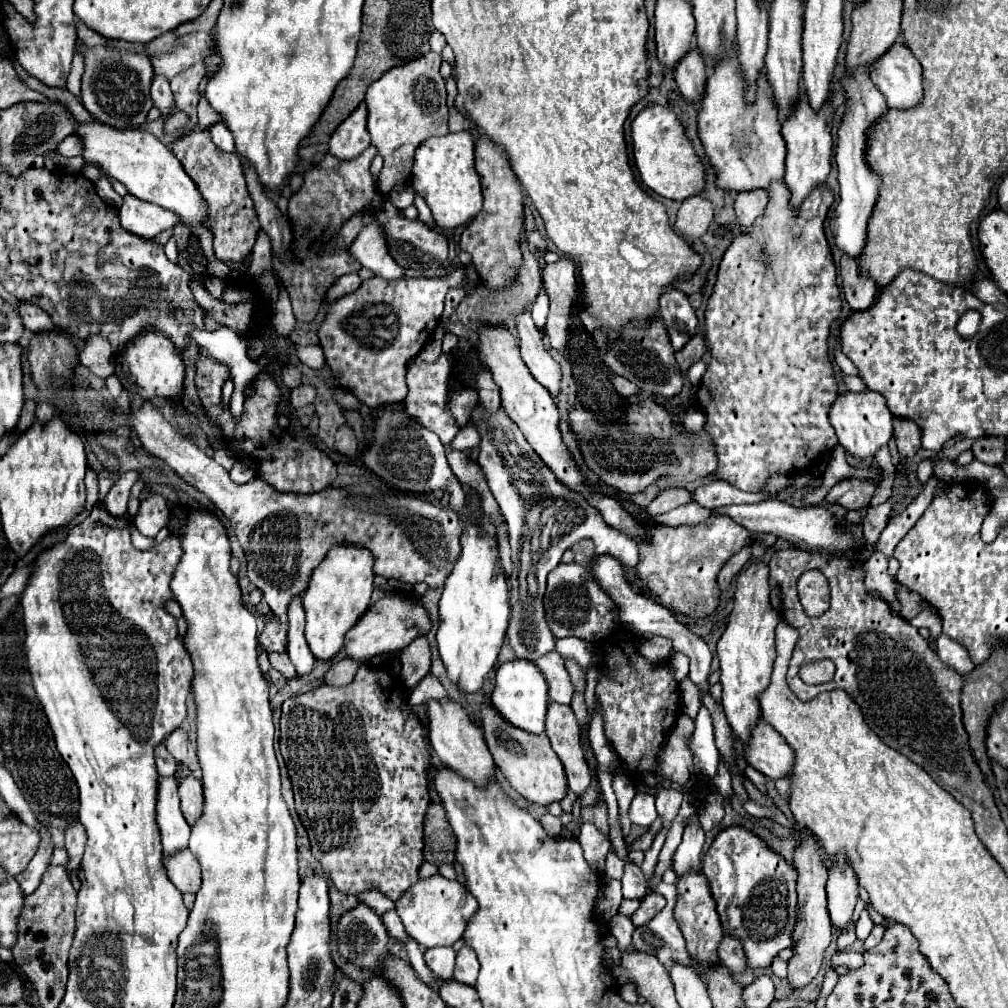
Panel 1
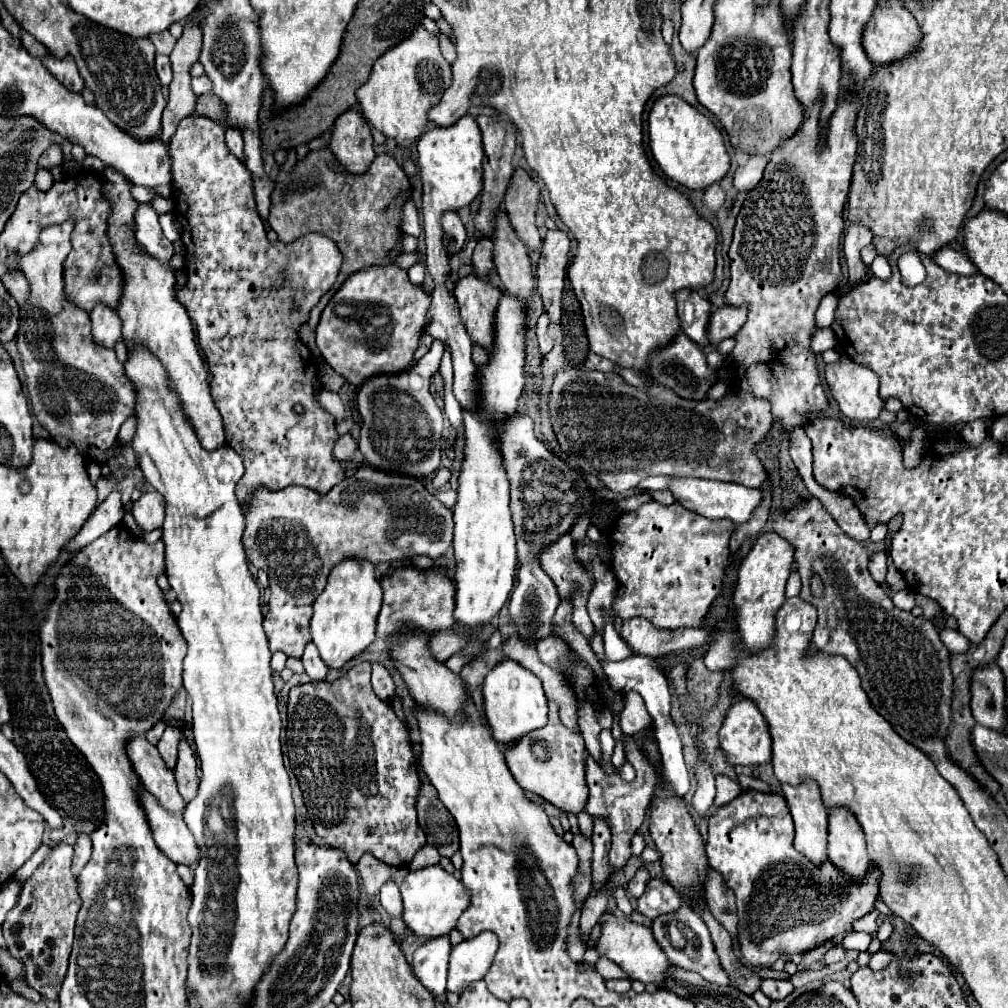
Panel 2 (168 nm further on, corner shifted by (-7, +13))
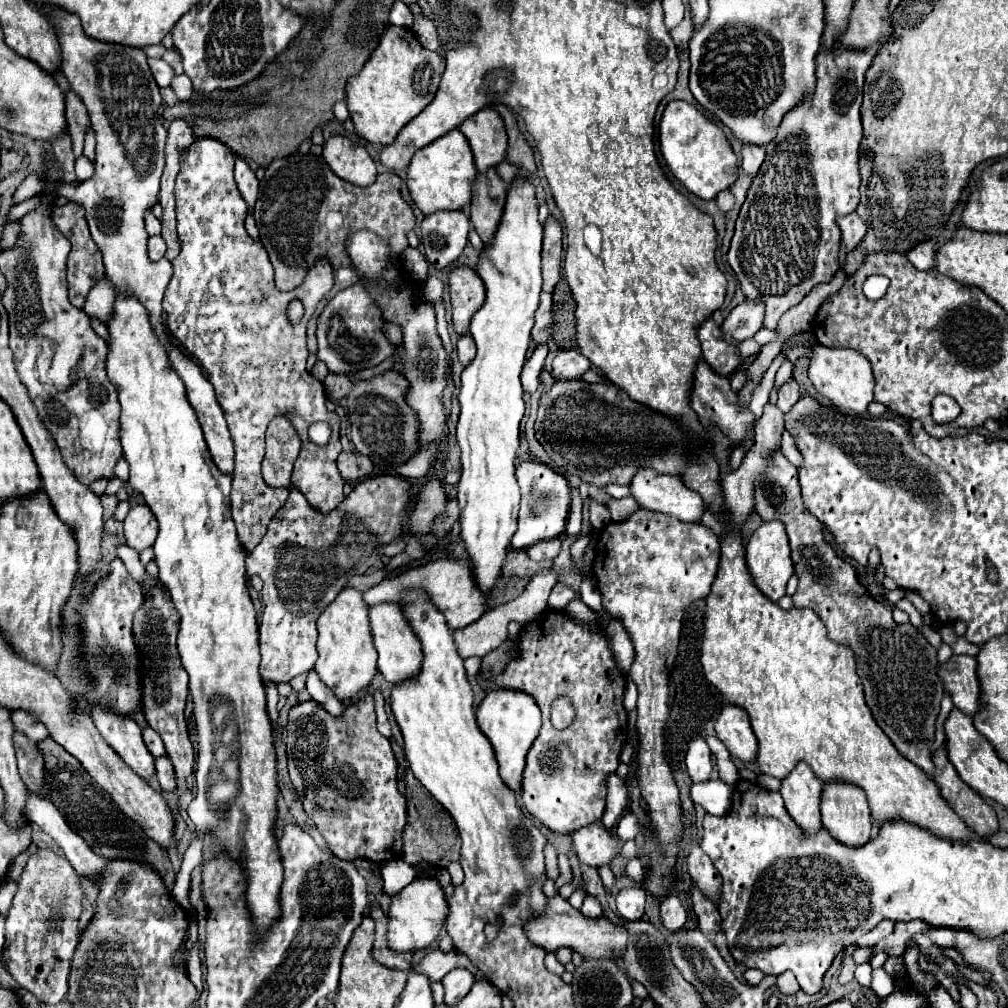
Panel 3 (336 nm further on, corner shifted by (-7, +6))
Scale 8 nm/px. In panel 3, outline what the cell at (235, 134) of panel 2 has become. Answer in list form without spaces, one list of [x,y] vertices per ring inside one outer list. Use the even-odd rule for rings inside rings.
[[[235,158],[235,182],[243,200],[249,206],[253,206],[257,200],[257,192],[259,192],[259,180],[255,178],[255,172],[247,166],[245,160]]]

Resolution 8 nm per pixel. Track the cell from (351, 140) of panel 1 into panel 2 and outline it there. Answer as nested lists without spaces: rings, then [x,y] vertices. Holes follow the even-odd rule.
[[[349,109],[337,117],[329,143],[339,163],[351,173],[363,173],[373,161],[371,127],[359,109]]]

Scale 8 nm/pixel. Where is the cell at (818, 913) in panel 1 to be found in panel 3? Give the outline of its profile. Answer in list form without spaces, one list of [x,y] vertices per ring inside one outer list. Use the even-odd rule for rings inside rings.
[[[799,762],[783,778],[781,796],[785,800],[785,808],[805,834],[813,834],[821,828],[821,790],[823,784],[807,762]]]

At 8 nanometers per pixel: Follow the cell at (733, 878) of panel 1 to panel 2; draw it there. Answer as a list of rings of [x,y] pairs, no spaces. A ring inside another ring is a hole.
[[[747,791],[735,797],[731,803],[719,807],[709,819],[709,837],[705,841],[709,865],[721,873],[727,887],[733,889],[737,897],[739,913],[739,943],[741,953],[751,965],[771,967],[781,955],[793,955],[799,951],[813,949],[825,941],[831,941],[837,935],[847,933],[847,929],[873,909],[873,903],[879,895],[881,873],[875,867],[869,867],[865,879],[859,883],[843,881],[841,873],[825,861],[821,869],[813,869],[811,861],[805,861],[801,853],[793,849],[793,819],[783,797],[775,793]]]

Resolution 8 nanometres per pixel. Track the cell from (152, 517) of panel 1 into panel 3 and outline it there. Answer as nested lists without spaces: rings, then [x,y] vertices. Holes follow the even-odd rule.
[[[145,504],[131,508],[127,518],[123,520],[125,542],[137,552],[143,552],[145,548],[153,546],[153,540],[157,538],[157,530],[159,530],[157,520],[149,512],[149,508],[145,508]]]

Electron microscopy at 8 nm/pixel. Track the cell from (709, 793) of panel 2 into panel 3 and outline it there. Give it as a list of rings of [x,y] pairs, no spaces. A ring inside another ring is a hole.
[[[695,738],[695,740],[689,744],[685,762],[687,762],[687,768],[689,768],[689,774],[691,774],[691,780],[693,780],[693,782],[709,780],[713,762],[711,762],[709,746],[707,746],[707,742],[705,742],[703,738]]]

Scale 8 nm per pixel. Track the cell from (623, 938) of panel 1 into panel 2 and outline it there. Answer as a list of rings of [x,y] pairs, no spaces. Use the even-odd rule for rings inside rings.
[[[617,887],[617,889],[613,891],[613,897],[617,897],[617,907],[619,907],[627,917],[631,917],[633,907],[631,907],[631,903],[629,903],[629,899],[627,899],[627,893],[625,893],[621,887]]]

